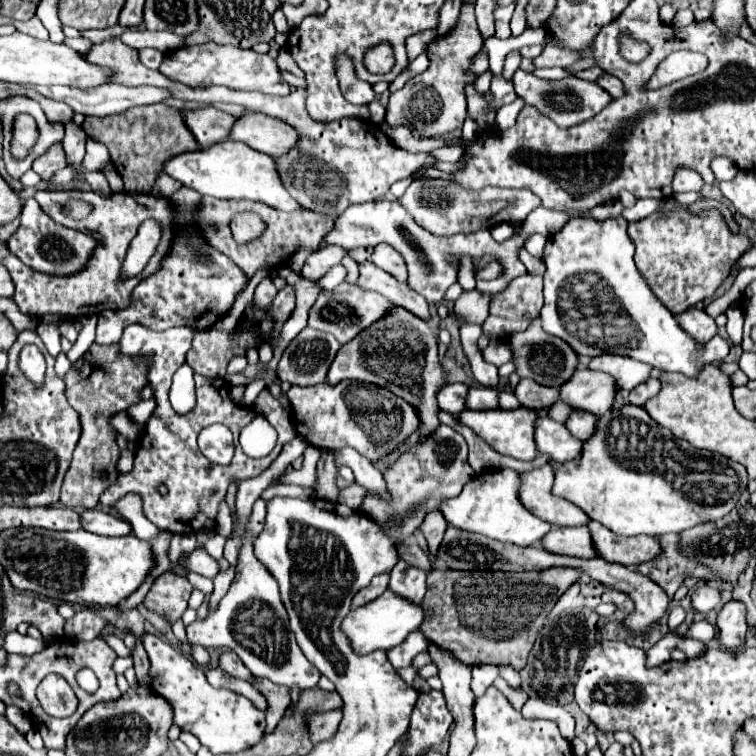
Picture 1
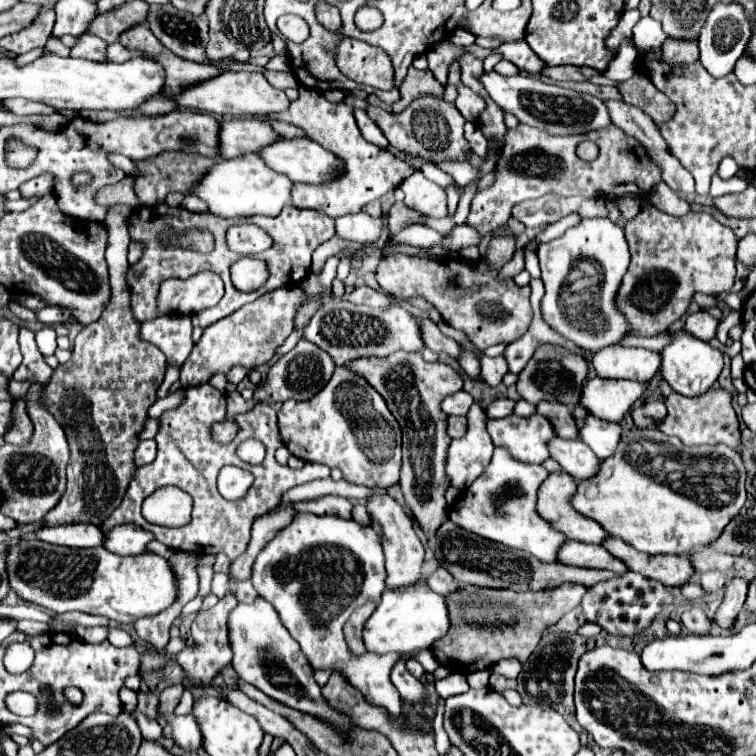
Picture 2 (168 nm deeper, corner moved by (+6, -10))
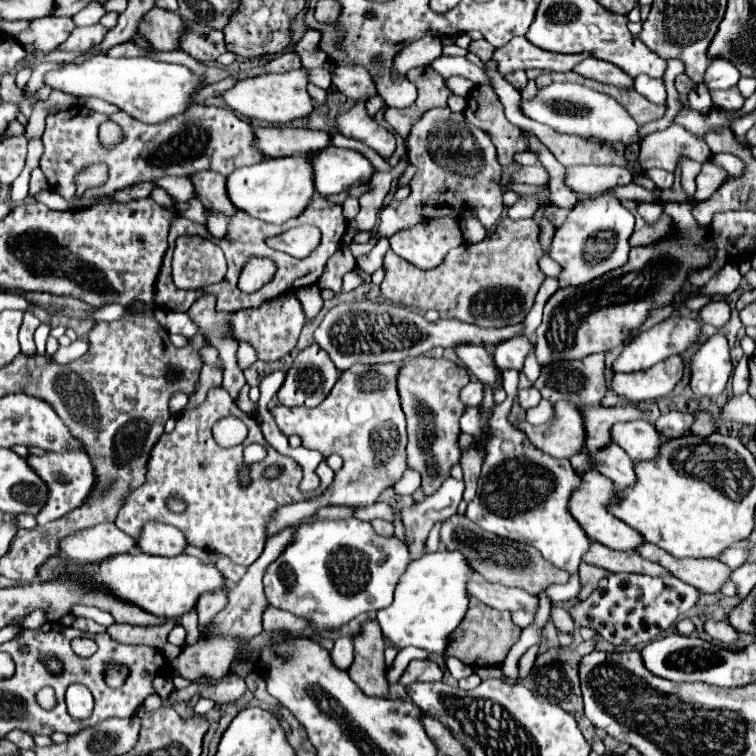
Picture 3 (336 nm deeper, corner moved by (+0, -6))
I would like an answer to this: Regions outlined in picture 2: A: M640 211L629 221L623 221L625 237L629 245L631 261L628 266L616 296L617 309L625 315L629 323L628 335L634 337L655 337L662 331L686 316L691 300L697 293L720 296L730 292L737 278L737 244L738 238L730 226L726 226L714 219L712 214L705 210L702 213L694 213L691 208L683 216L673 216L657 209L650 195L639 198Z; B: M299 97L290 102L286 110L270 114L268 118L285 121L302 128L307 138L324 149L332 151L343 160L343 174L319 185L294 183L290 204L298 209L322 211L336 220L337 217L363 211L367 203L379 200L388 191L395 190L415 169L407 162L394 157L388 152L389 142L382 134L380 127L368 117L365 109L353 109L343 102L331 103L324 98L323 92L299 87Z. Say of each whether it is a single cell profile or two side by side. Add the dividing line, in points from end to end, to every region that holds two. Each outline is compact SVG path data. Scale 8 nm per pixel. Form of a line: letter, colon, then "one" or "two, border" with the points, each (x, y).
A: one
B: two, border (353, 109), (352, 114), (359, 132), (369, 142), (385, 148)

